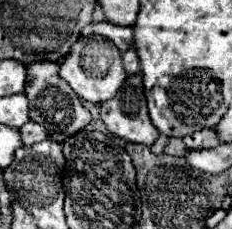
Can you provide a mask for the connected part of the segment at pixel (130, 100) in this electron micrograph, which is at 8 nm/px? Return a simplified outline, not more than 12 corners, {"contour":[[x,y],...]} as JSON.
{"contour":[[140,74],[100,104],[112,134],[152,146],[150,122]]}

